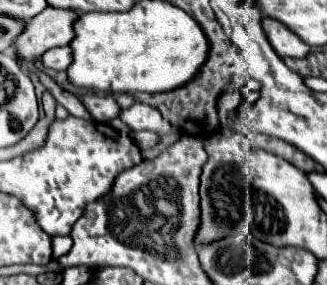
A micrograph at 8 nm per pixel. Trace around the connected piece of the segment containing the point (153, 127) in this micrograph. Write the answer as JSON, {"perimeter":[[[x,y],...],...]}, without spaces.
{"perimeter":[[[135,103],[129,109],[123,109],[119,113],[119,117],[133,129],[133,131],[155,131],[157,135],[181,135],[179,127],[171,127],[171,123],[167,123],[167,119],[163,119],[163,115],[159,115],[159,111],[155,111],[155,107],[151,105],[143,105],[143,103]]]}

